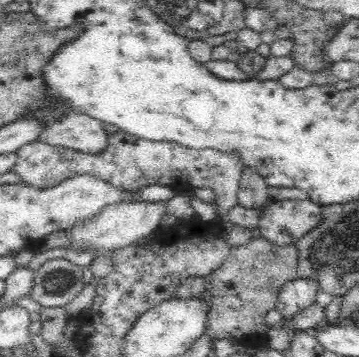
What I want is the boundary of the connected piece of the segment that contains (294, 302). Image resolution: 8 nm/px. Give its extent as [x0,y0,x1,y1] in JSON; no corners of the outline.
[275,277,318,318]

